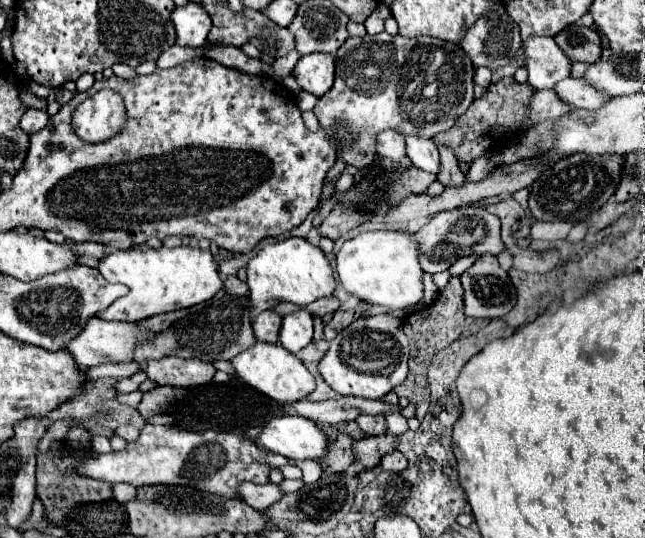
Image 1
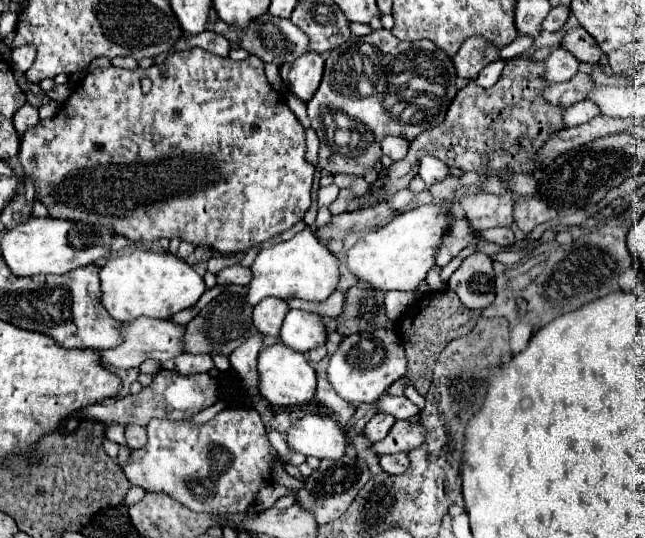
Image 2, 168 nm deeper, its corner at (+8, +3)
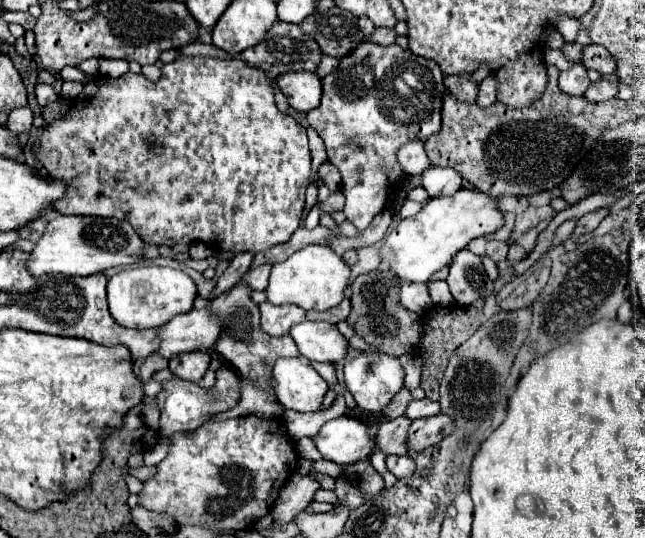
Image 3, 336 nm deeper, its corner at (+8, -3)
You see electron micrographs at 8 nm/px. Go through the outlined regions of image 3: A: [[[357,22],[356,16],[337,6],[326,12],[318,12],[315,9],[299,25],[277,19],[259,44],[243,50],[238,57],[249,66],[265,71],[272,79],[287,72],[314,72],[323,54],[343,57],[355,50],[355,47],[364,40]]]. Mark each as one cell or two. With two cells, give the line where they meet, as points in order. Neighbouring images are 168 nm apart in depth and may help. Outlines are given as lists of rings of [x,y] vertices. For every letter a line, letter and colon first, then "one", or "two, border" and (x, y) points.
A: two, border (299, 25), (299, 28), (316, 42), (322, 54)

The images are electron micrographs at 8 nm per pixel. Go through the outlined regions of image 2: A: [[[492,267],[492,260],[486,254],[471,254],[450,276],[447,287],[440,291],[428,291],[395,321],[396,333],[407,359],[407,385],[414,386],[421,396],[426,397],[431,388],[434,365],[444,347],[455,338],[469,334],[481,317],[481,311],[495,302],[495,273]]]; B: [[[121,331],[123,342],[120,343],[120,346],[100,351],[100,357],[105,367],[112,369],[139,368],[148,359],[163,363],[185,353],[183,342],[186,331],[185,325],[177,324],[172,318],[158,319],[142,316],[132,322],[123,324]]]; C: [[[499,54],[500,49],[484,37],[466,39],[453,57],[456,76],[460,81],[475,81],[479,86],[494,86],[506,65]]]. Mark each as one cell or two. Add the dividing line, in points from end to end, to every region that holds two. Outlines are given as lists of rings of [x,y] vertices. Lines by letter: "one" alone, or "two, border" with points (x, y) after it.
A: two, border (447, 287), (455, 293), (465, 306), (481, 310)
B: one
C: two, border (500, 60), (496, 59), (488, 63), (474, 80)

